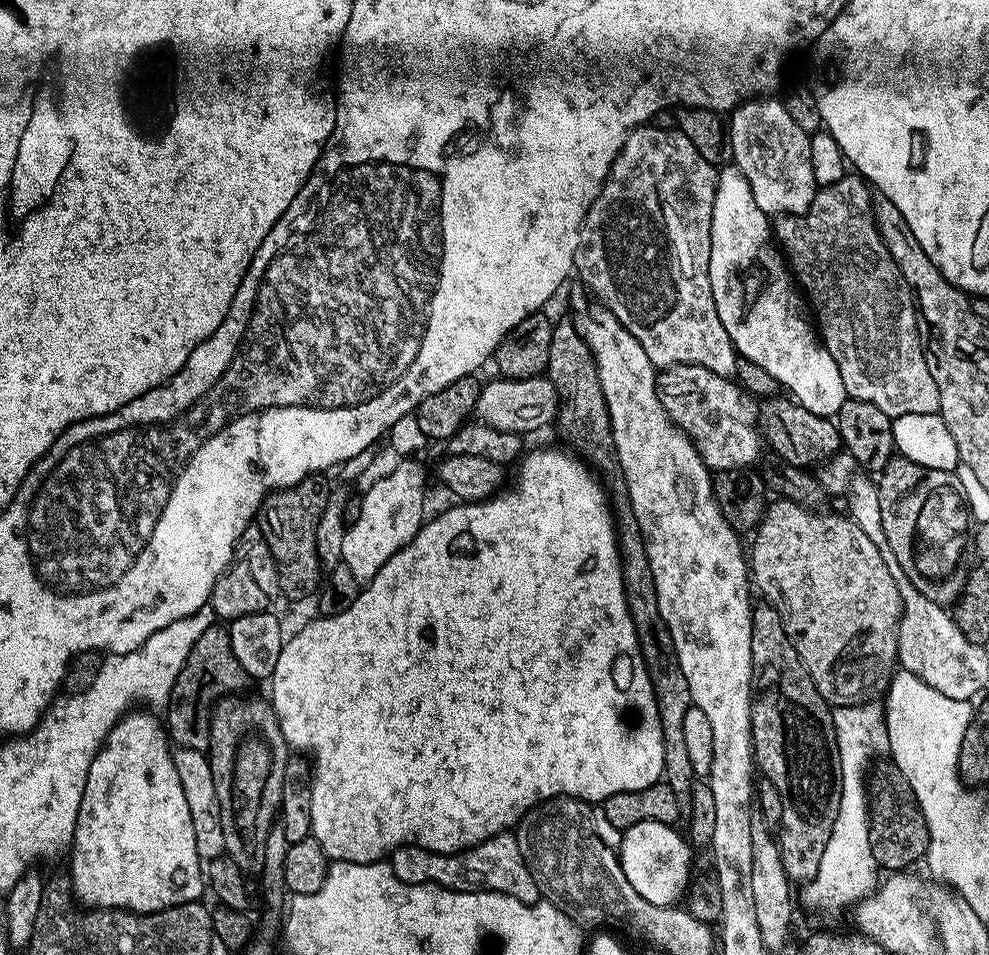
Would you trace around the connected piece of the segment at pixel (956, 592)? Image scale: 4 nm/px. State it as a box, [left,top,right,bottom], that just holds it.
[878,454,970,606]

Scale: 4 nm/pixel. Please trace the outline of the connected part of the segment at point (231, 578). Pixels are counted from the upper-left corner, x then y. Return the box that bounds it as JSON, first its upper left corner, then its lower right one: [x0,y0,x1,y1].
[210,523,280,622]

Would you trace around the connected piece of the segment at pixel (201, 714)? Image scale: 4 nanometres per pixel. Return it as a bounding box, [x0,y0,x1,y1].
[166,626,250,752]

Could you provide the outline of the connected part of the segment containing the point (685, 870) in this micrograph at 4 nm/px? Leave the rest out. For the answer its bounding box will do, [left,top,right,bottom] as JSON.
[618,826,693,908]

